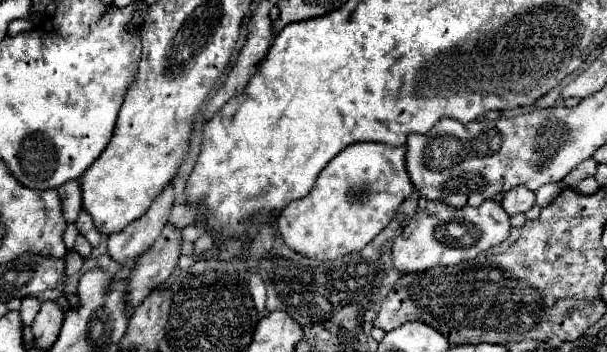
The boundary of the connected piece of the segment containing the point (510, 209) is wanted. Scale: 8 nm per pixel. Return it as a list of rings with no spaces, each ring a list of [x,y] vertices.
[[[515,186],[513,190],[505,192],[501,204],[505,206],[505,212],[511,216],[519,212],[527,212],[535,204],[535,192],[529,190],[527,186]]]

